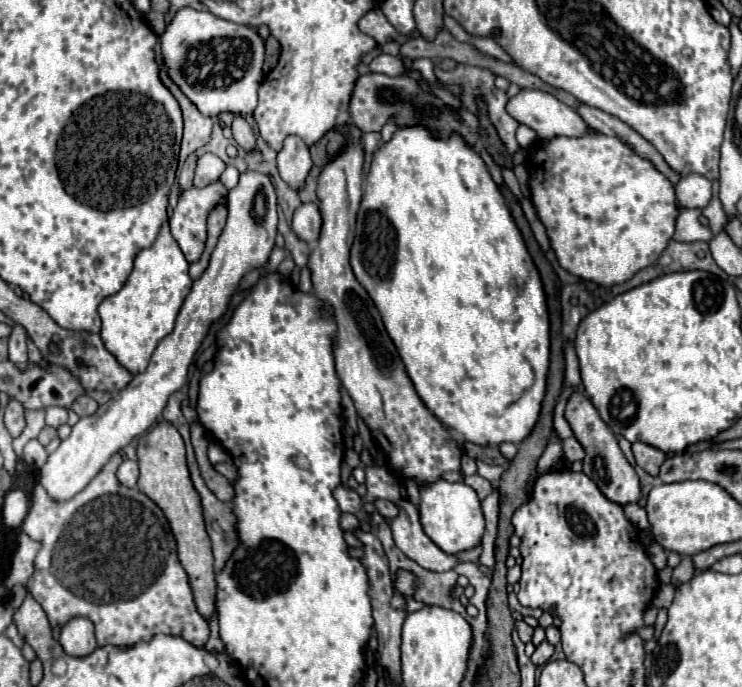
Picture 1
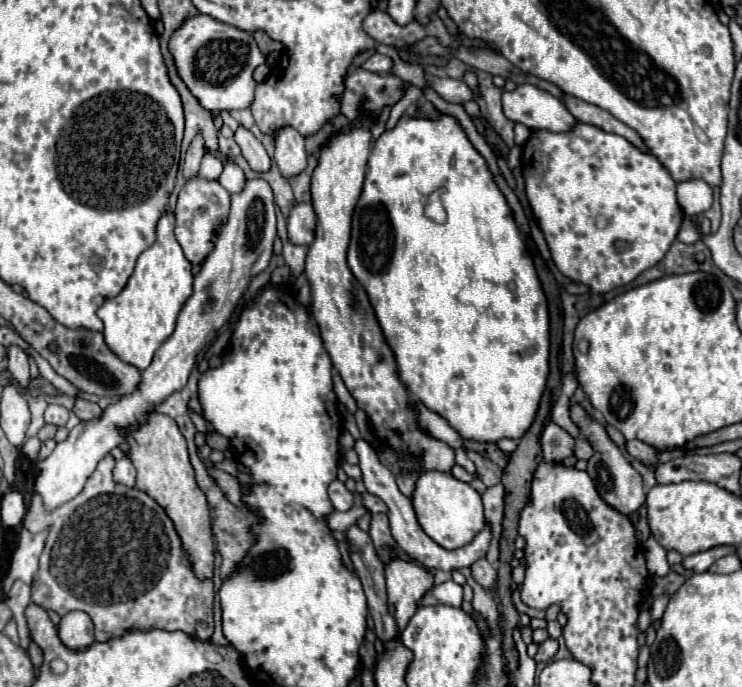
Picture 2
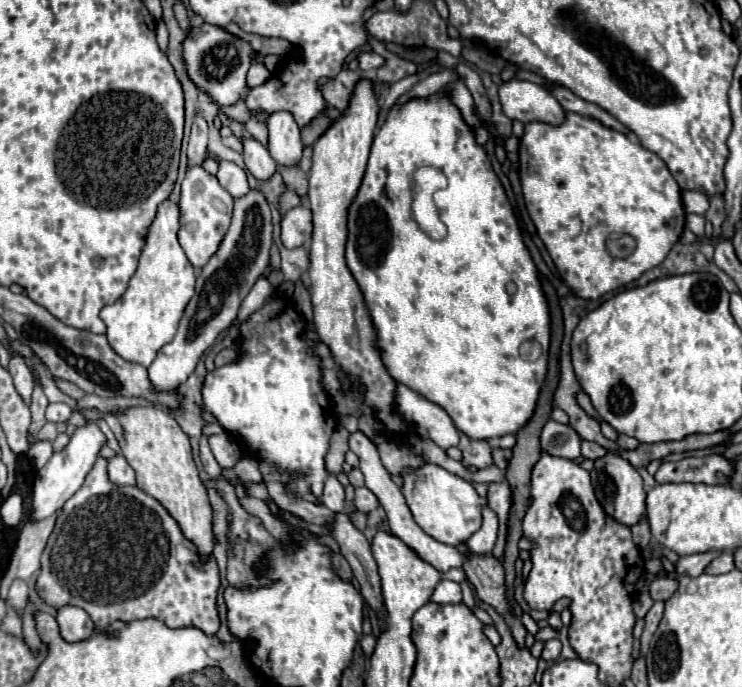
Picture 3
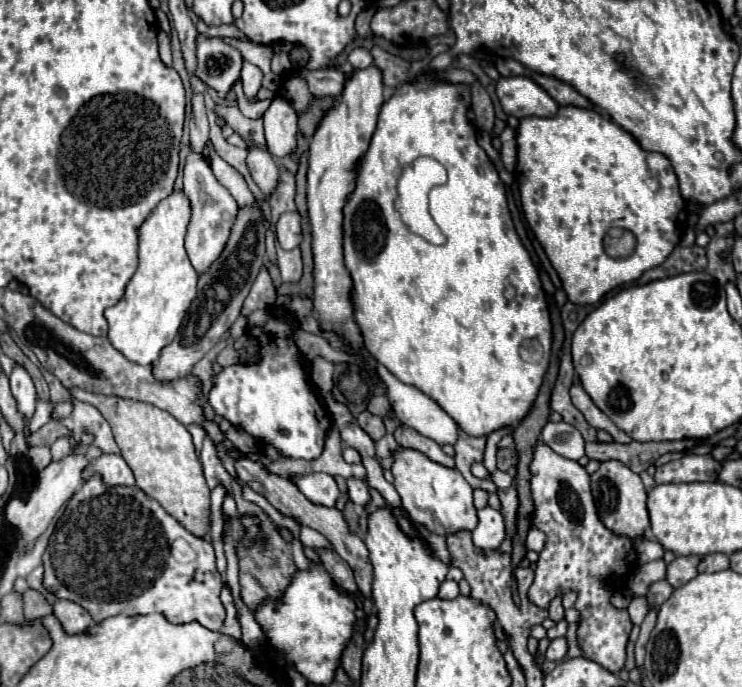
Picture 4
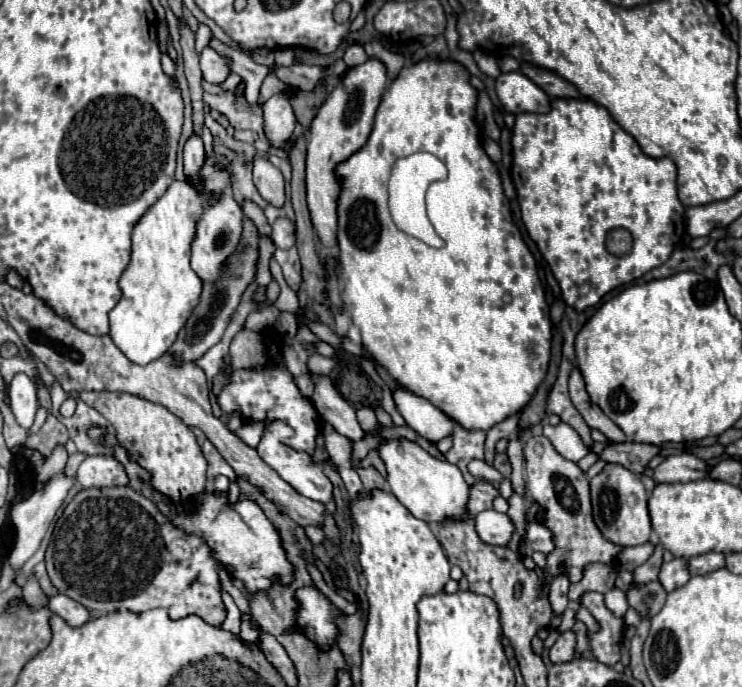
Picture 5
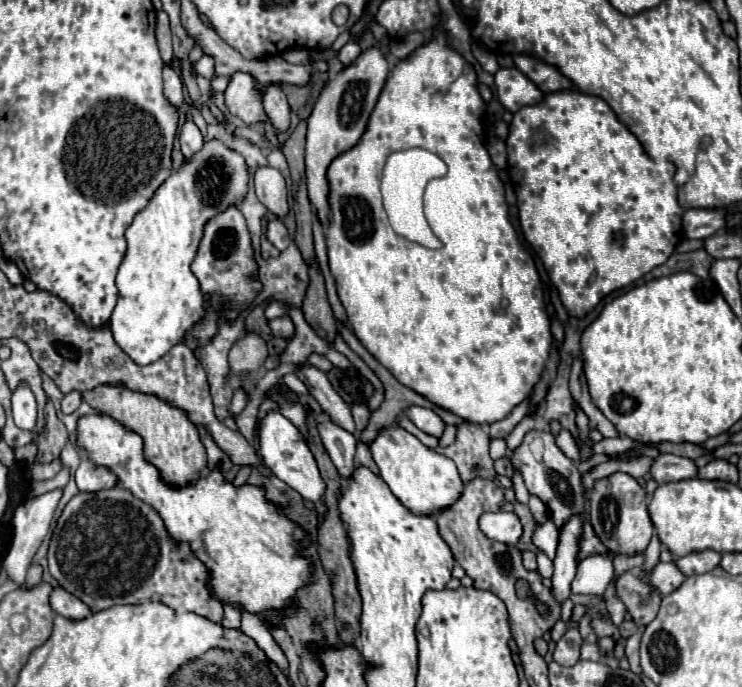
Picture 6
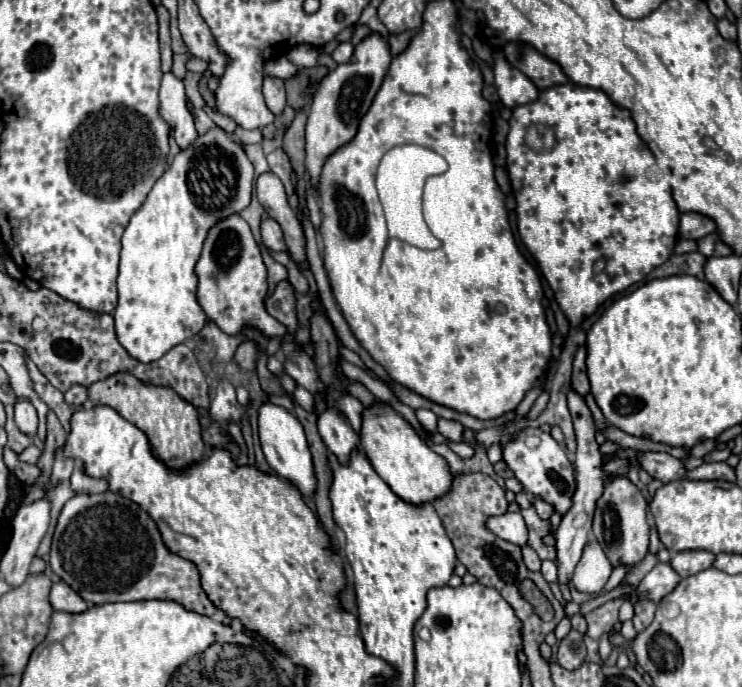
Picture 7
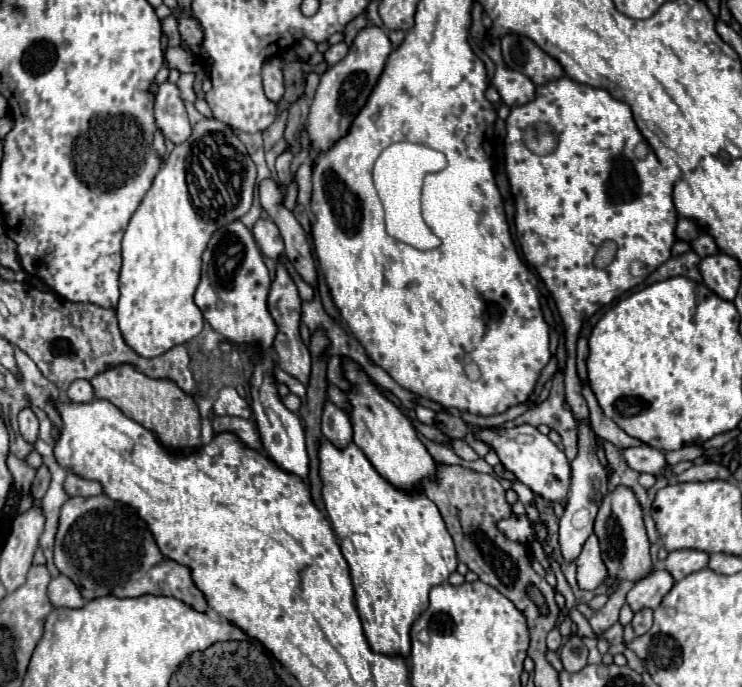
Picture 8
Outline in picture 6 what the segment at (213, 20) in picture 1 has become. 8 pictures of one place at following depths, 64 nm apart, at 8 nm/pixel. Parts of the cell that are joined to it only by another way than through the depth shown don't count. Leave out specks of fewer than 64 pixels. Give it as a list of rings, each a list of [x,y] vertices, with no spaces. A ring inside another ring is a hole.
[[[204,54],[202,56],[202,60],[198,60],[196,62],[196,70],[198,70],[198,74],[200,76],[204,76],[204,78],[208,78],[208,80],[212,80],[216,74],[214,74],[214,58],[212,56],[208,56],[208,54]]]

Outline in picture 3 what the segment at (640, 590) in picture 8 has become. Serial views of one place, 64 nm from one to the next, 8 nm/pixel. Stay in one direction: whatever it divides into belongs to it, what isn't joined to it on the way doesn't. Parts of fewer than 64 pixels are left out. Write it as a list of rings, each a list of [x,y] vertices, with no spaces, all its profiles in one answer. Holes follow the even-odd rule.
[[[712,550],[712,552],[704,552],[704,554],[690,554],[690,556],[682,556],[676,564],[678,574],[684,576],[700,576],[704,572],[704,568],[716,558],[720,556],[720,552]]]

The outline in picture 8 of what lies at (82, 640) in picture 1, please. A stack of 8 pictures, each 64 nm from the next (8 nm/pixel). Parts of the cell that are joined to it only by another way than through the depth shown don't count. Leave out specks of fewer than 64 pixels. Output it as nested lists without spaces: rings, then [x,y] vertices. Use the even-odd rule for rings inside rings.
[[[58,576],[50,582],[48,596],[54,608],[82,608],[86,604],[78,588],[66,576]]]

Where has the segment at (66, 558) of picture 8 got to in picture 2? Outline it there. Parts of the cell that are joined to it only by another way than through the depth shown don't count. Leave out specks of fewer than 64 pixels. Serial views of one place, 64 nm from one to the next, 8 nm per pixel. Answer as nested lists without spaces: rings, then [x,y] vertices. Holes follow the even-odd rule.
[[[106,456],[90,476],[84,490],[74,500],[54,510],[48,510],[40,494],[34,494],[30,510],[24,516],[22,524],[36,526],[36,532],[48,530],[48,538],[40,556],[40,568],[30,584],[32,602],[48,612],[56,612],[58,616],[64,616],[72,610],[86,612],[94,622],[96,642],[106,642],[136,630],[148,632],[154,628],[168,632],[180,630],[202,642],[210,640],[214,632],[212,580],[196,580],[174,524],[164,508],[138,488],[126,486],[122,490],[122,486],[112,478],[114,464],[116,460],[112,456]]]

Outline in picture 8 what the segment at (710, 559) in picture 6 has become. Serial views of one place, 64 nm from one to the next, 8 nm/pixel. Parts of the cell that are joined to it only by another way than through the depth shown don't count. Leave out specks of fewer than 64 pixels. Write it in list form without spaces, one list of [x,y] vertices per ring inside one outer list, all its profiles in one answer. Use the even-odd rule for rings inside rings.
[[[674,550],[668,554],[664,568],[674,576],[674,580],[682,580],[692,572],[706,568],[708,560],[710,560],[710,554],[702,550]]]

